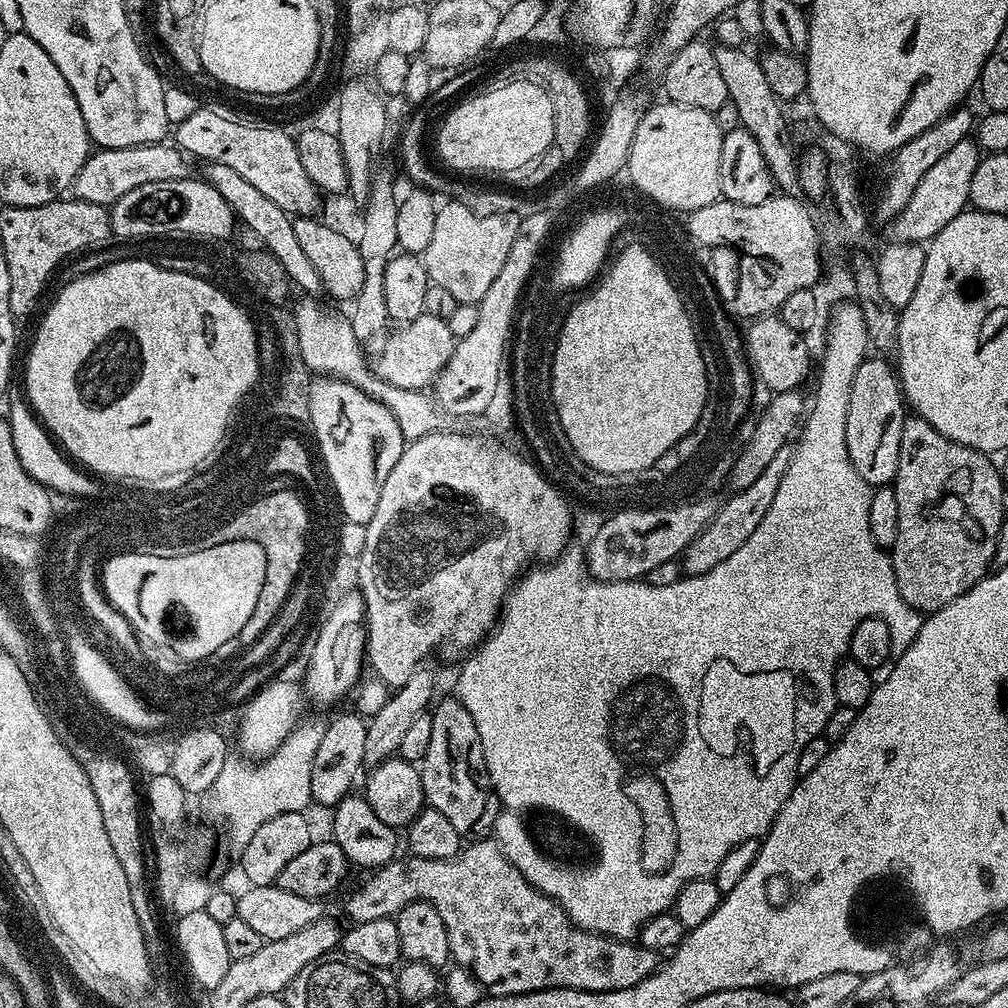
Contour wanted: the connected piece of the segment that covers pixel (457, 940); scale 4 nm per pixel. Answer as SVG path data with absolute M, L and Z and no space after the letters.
M476 838L465 843L451 860L424 860L412 856L404 872L404 888L408 894L423 898L438 910L446 926L451 959L473 976L489 996L517 996L551 988L569 988L583 992L613 992L638 986L662 963L661 953L643 948L639 942L615 940L599 936L576 925L562 910L557 900L542 894L506 858L492 838Z

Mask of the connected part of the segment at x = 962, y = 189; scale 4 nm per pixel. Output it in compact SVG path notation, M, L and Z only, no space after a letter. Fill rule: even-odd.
M975 139L958 142L918 182L910 202L902 214L898 214L890 225L892 240L924 244L936 237L946 222L954 222L960 212L969 207L970 182L982 159L982 149Z

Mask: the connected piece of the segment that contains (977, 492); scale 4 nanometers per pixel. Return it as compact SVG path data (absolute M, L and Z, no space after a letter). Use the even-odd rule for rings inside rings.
M915 414L905 415L901 441L898 445L898 468L894 481L894 487L898 494L898 538L892 543L890 555L894 578L898 582L898 594L902 594L902 598L906 598L908 605L911 608L917 608L922 614L931 614L942 610L947 604L954 602L954 598L970 591L983 576L989 575L990 569L993 567L992 559L998 542L998 534L1006 522L1006 516L1004 516L1004 488L1006 488L1006 484L1000 478L999 467L995 463L991 464L988 460L991 459L985 453L974 450L970 446L962 446L958 442L946 438L946 434L934 430L934 426L930 426L930 422L926 422L926 418Z

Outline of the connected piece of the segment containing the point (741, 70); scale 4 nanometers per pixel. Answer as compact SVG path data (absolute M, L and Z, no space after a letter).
M716 44L713 47L715 61L718 62L718 70L726 81L726 94L728 103L738 109L740 127L745 128L750 134L754 134L754 140L762 149L762 155L766 157L766 166L770 166L773 185L780 190L792 190L798 185L798 147L792 141L792 132L788 129L788 120L784 117L785 105L770 90L766 77L762 72L759 59L751 56L744 48L734 46L722 46Z

